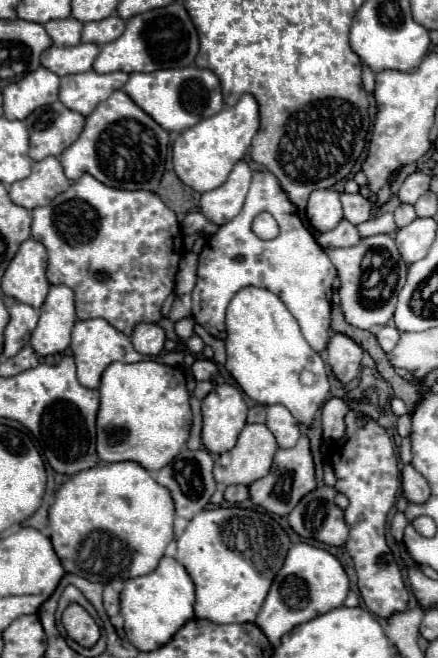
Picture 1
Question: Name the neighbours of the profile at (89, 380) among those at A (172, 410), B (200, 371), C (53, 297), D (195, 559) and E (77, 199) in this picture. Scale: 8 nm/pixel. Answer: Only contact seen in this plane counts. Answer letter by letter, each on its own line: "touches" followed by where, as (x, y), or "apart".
A: touches (117, 361)
B: apart
C: touches (71, 333)
D: apart
E: touches (106, 321)

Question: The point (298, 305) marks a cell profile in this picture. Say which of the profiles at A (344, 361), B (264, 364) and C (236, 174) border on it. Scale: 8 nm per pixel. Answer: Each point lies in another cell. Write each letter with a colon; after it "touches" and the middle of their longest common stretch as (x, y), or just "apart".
A: touches (327, 345)
B: touches (282, 303)
C: touches (243, 203)

